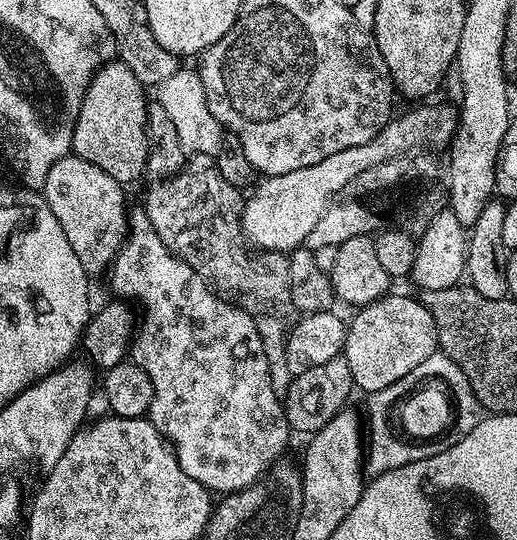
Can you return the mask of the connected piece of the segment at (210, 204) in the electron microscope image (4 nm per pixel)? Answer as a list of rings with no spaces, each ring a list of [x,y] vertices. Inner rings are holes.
[[[191,154],[174,175],[151,184],[146,191],[144,210],[156,237],[160,237],[173,255],[183,259],[209,287],[214,288],[214,293],[225,303],[244,309],[252,321],[256,321],[256,333],[260,333],[260,345],[264,345],[264,357],[268,357],[268,377],[272,377],[272,389],[280,397],[285,396],[292,378],[286,360],[286,342],[296,315],[288,281],[289,258],[281,251],[263,251],[248,246],[246,234],[242,231],[243,192],[224,181],[213,155]]]

